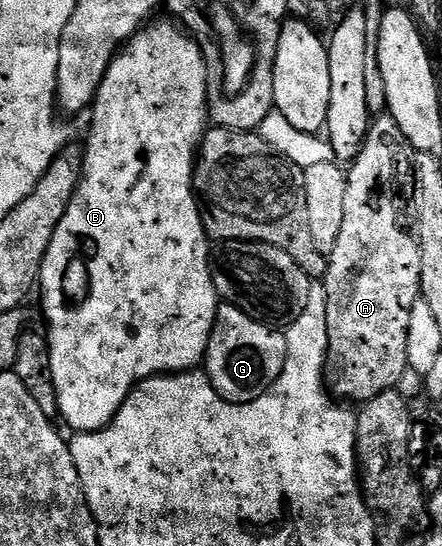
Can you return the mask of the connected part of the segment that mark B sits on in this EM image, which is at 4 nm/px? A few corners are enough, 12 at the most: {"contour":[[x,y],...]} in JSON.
{"contour":[[154,22],[114,55],[42,261],[52,384],[103,430],[203,365],[212,79]]}

